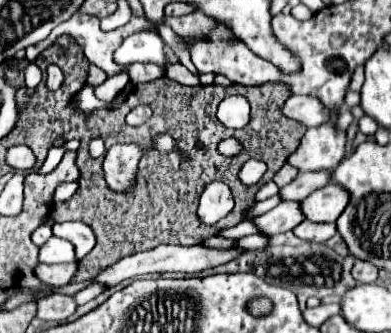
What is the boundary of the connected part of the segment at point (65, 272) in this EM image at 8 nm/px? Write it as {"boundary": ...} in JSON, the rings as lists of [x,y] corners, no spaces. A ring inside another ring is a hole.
{"boundary":[[[41,263],[37,267],[37,273],[39,279],[47,285],[53,285],[53,287],[65,287],[73,281],[77,273],[77,263],[61,263],[61,265],[45,265]]]}

